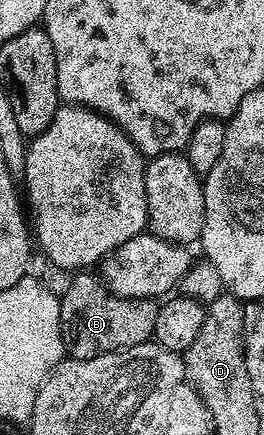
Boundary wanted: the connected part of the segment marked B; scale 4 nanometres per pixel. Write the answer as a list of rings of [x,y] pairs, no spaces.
[[[77,273],[60,292],[61,336],[70,359],[90,359],[126,351],[153,339],[158,304],[151,299],[128,299],[111,293],[93,273]]]

